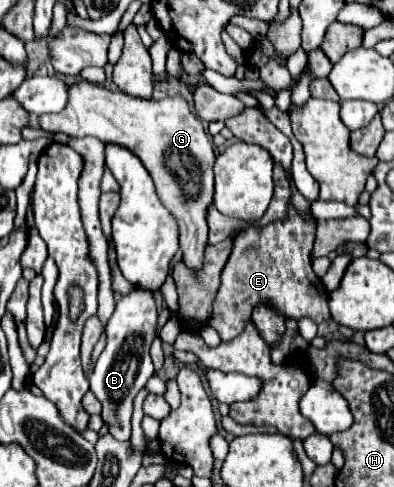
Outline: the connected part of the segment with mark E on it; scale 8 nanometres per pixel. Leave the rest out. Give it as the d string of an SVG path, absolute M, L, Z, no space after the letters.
M289 201L287 217L265 227L247 227L247 231L237 235L233 253L221 273L213 315L207 323L217 329L223 341L231 341L245 329L253 307L259 303L271 303L271 307L275 307L281 315L295 321L303 317L313 319L317 325L329 321L327 289L311 267L315 227L315 217L301 215Z

